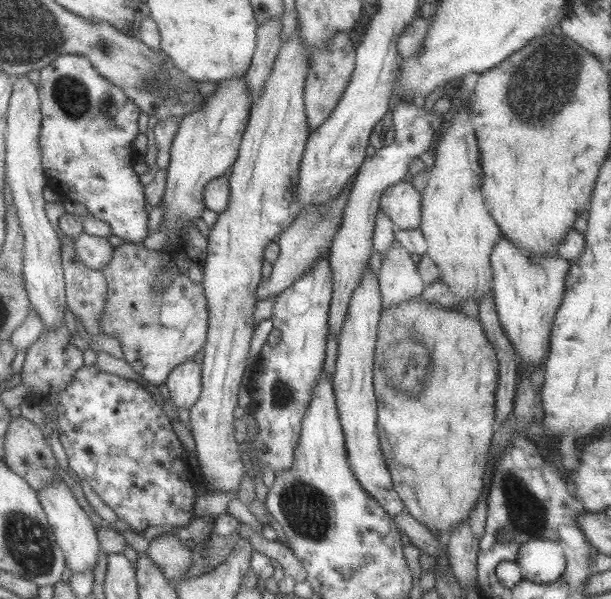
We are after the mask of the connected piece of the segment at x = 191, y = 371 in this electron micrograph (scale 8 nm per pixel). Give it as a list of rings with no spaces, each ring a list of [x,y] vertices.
[[[192,359],[184,361],[170,372],[165,384],[168,387],[171,404],[189,409],[201,391],[199,364]]]

